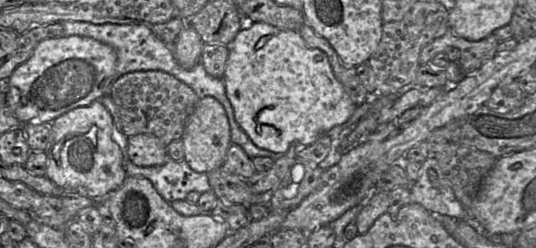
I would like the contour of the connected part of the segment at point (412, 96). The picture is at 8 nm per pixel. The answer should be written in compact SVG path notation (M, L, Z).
M417 86L400 96L394 104L381 111L378 118L379 127L393 122L411 108L425 108L439 98L447 88Z

